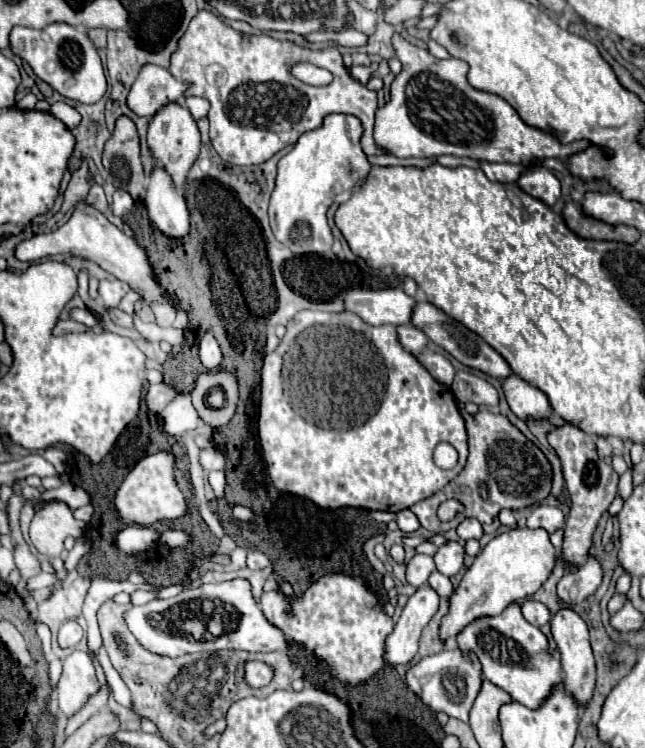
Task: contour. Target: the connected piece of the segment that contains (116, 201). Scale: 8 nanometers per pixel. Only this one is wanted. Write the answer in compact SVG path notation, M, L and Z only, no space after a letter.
M117 190L115 194L113 194L113 202L111 202L111 212L115 214L115 216L123 216L123 214L127 214L129 210L131 210L131 206L133 206L133 200L131 200L131 196L125 192L125 190Z

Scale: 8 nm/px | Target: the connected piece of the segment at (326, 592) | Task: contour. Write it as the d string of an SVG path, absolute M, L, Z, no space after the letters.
M341 572L321 576L307 592L289 602L285 592L265 592L261 596L263 616L275 624L287 638L305 646L319 662L329 666L333 678L345 686L359 686L377 676L383 666L383 642L393 632L393 620L385 614L377 596L361 578Z

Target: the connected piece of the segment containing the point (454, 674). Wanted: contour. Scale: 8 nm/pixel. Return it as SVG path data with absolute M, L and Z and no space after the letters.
M455 648L455 650L443 650L435 656L427 656L423 658L419 664L415 664L413 668L407 670L407 686L411 690L415 690L415 694L419 698L423 698L423 702L437 712L447 712L453 718L459 718L463 722L467 722L469 718L469 710L473 706L475 696L479 694L483 676L481 676L481 664L475 658L473 652L469 652L467 656Z

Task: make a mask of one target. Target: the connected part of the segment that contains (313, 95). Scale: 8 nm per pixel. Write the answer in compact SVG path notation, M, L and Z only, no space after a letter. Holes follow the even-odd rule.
M201 10L189 24L185 36L179 42L177 52L171 58L171 68L169 72L183 80L189 82L189 94L191 96L201 96L211 102L211 112L209 112L209 138L211 146L215 152L231 164L237 166L255 166L267 162L275 152L279 152L287 144L295 144L303 132L315 130L323 126L323 118L329 114L353 114L361 120L363 124L363 136L361 136L361 148L365 154L385 154L375 146L373 140L373 122L375 122L375 108L377 108L377 94L371 92L367 86L359 84L353 80L343 66L341 54L335 46L323 48L323 50L313 50L305 46L297 46L289 40L275 40L267 34L243 34L233 30L229 24L225 24L217 14L209 10ZM297 62L309 62L319 68L325 68L333 74L331 84L327 86L309 86L297 80L291 74L291 64Z

